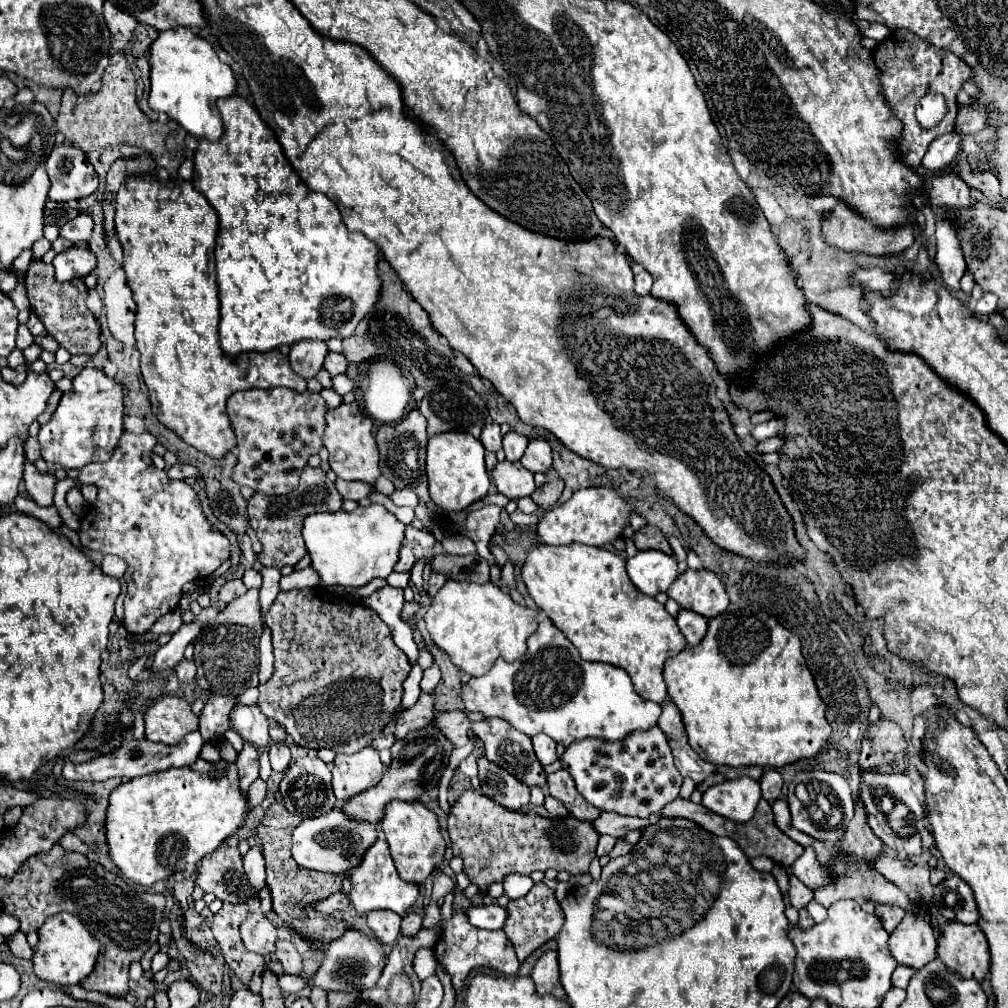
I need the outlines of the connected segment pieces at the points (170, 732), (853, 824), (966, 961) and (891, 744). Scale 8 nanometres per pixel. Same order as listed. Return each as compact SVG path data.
M162 696L152 706L148 706L148 710L144 712L144 722L146 722L146 738L162 744L178 744L188 732L198 728L198 716L192 712L190 702L178 696Z
M858 804L856 806L856 814L850 820L848 828L846 828L846 836L840 842L842 850L850 856L862 858L866 862L872 862L874 856L882 854L882 842L880 838L870 830L868 822L866 822L866 812L864 806Z
M944 922L938 934L938 958L952 972L982 982L990 970L990 950L978 924Z
M882 718L878 724L872 724L864 736L862 752L860 752L860 768L864 770L880 770L880 772L904 772L906 770L906 738L898 724Z

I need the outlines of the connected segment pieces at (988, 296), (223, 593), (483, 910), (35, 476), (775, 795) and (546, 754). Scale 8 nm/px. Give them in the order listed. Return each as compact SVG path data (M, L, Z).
M984 292L984 296L974 302L974 312L980 314L992 314L998 308L998 296L994 296L992 292Z
M228 580L222 588L220 588L220 594L218 594L218 600L222 604L230 604L232 600L236 600L238 596L242 596L248 588L244 586L242 580Z
M474 906L468 908L468 920L476 928L486 928L486 930L500 930L506 920L506 910L502 906Z
M26 462L24 468L24 484L30 496L34 496L34 502L40 506L52 506L54 504L54 488L56 488L56 476L42 474L36 470L34 464Z
M764 770L764 776L760 778L760 786L762 786L762 796L772 804L774 800L780 798L780 792L782 792L782 774L778 770Z
M538 734L538 736L532 738L532 744L534 744L534 752L536 752L536 756L538 756L538 760L540 760L542 766L548 766L548 764L552 764L552 762L558 760L556 742L550 736Z

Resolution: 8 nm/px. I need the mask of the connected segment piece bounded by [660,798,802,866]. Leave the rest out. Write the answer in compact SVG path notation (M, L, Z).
M676 798L672 800L670 804L666 804L666 808L662 808L662 818L686 818L686 820L692 820L696 822L698 826L706 828L708 832L716 834L716 836L726 836L726 838L732 838L740 848L742 852L748 856L748 858L756 858L756 856L766 856L770 860L774 860L776 864L784 866L784 864L794 864L796 858L800 858L802 854L802 846L796 844L794 840L790 840L778 826L776 826L774 821L774 816L772 816L771 806L768 802L762 798L759 801L756 808L756 814L752 820L748 822L734 822L734 820L726 820L710 810L706 810L702 804L694 804L690 800L684 800L684 798Z

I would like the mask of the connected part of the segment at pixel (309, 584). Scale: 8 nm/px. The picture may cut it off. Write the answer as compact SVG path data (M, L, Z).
M308 566L302 570L294 570L288 576L282 576L279 582L282 591L304 589L320 586L320 578L316 571Z

